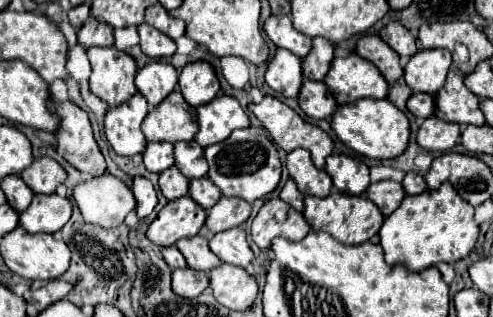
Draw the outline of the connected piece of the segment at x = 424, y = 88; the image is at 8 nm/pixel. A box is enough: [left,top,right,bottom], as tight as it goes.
[404,50,452,94]

